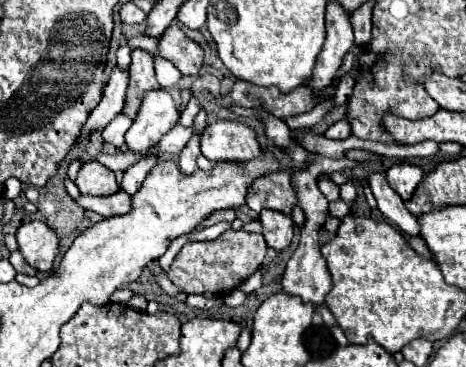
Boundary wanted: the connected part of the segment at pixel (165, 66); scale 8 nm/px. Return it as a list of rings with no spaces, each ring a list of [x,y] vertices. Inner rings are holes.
[[[154,55],[154,63],[156,63],[156,77],[158,77],[158,83],[162,87],[178,85],[182,73],[168,59],[162,59],[160,55]]]

